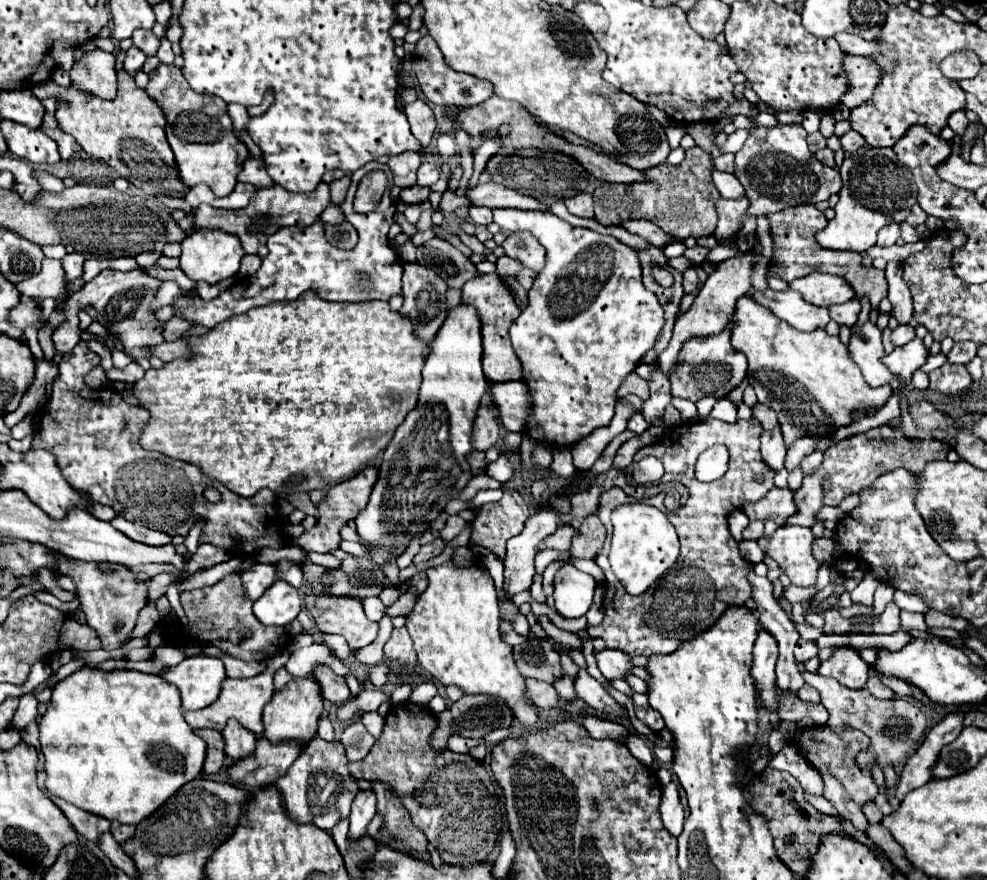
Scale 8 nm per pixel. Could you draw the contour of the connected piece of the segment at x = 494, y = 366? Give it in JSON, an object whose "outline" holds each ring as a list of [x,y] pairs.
{"outline":[[[478,274],[474,280],[470,280],[468,284],[462,286],[462,304],[474,306],[478,310],[480,324],[482,324],[482,330],[480,330],[482,346],[484,346],[482,364],[484,364],[484,374],[488,376],[488,380],[492,380],[492,382],[522,380],[522,366],[520,366],[520,360],[518,360],[518,356],[512,348],[510,336],[508,336],[510,324],[520,314],[510,290],[500,282],[500,278],[496,274]]]}

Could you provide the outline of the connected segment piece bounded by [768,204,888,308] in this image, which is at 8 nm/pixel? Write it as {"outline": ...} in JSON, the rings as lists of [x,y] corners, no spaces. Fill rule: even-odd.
{"outline":[[[800,204],[800,206],[784,208],[782,212],[770,214],[768,220],[770,220],[770,226],[772,226],[772,240],[774,240],[774,246],[776,246],[776,252],[774,252],[774,258],[772,258],[776,262],[774,268],[772,268],[772,274],[776,278],[792,282],[796,278],[812,274],[812,270],[814,270],[814,272],[822,272],[822,274],[842,276],[854,288],[856,298],[862,298],[862,294],[864,294],[870,300],[872,308],[878,308],[878,302],[882,298],[886,298],[888,282],[884,278],[884,270],[878,270],[874,266],[864,268],[860,264],[862,258],[856,252],[824,250],[816,244],[814,234],[826,226],[826,216],[818,208],[814,208],[812,204]],[[866,286],[870,286],[870,288],[866,290]]]}

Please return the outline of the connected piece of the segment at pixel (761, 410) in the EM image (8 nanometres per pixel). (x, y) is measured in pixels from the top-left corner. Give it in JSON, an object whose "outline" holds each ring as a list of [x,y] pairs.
{"outline":[[[756,404],[752,408],[752,418],[756,418],[766,432],[770,432],[770,428],[778,428],[778,414],[764,404]]]}

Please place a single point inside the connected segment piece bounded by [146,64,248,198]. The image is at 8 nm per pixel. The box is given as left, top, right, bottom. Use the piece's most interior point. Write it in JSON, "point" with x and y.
{"point":[199,131]}

